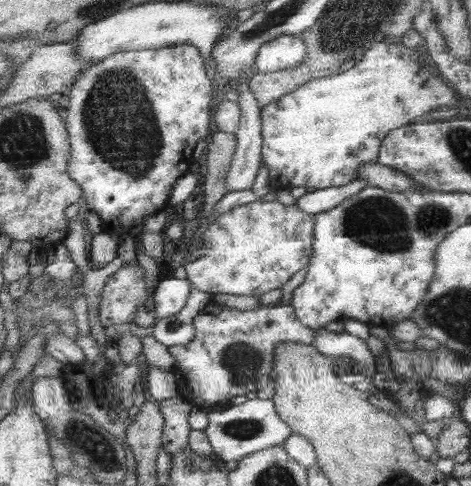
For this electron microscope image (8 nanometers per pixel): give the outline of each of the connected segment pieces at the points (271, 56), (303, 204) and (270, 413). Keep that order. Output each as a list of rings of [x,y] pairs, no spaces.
[[[284,34],[266,42],[256,60],[255,71],[264,74],[297,68],[308,55],[308,46],[302,35]]]
[[[355,179],[343,187],[330,187],[305,193],[296,200],[295,204],[299,206],[301,211],[305,211],[307,214],[317,215],[337,208],[347,198],[353,198],[355,194],[365,190],[367,186],[371,186],[371,183],[367,183],[367,179]]]
[[[249,399],[244,403],[232,405],[228,409],[207,411],[209,424],[205,431],[209,442],[213,445],[214,454],[220,462],[241,461],[250,454],[270,449],[271,446],[283,445],[291,436],[292,428],[279,416],[278,409],[272,399]]]

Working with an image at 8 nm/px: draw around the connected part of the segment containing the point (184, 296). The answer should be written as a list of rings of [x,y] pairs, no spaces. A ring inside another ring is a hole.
[[[175,277],[162,278],[153,296],[154,325],[159,321],[179,314],[187,304],[192,291],[191,281]]]

